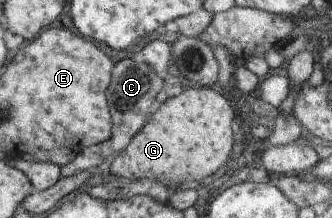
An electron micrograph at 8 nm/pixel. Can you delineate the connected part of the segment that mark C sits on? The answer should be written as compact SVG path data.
M139 57L132 60L120 60L113 64L111 68L110 82L108 83L105 97L111 116L110 136L102 142L92 146L75 151L75 156L63 167L60 167L62 176L73 175L82 171L91 172L96 166L100 166L106 156L112 156L114 152L121 151L130 139L140 130L146 114L152 112L159 105L155 101L155 96L162 88L162 77L157 75L144 61Z

